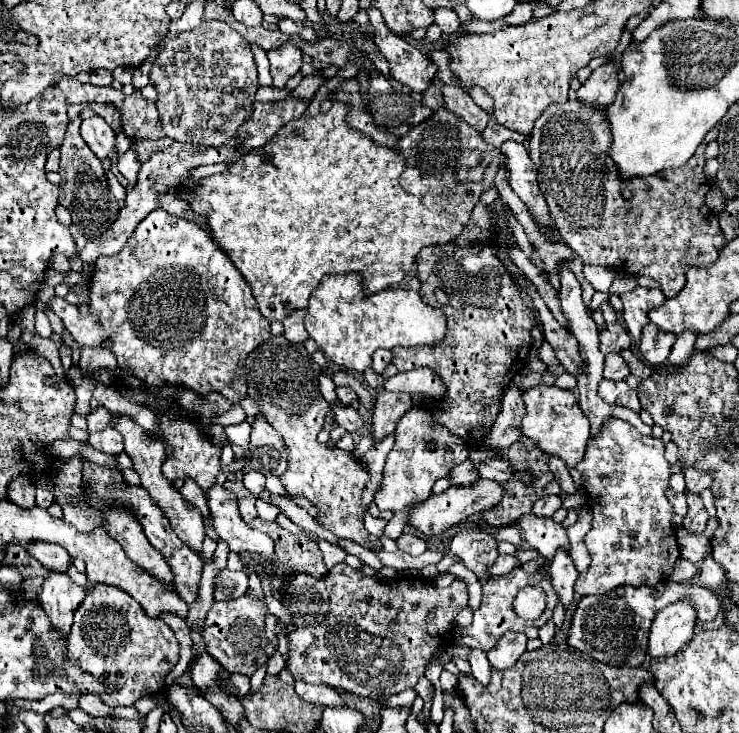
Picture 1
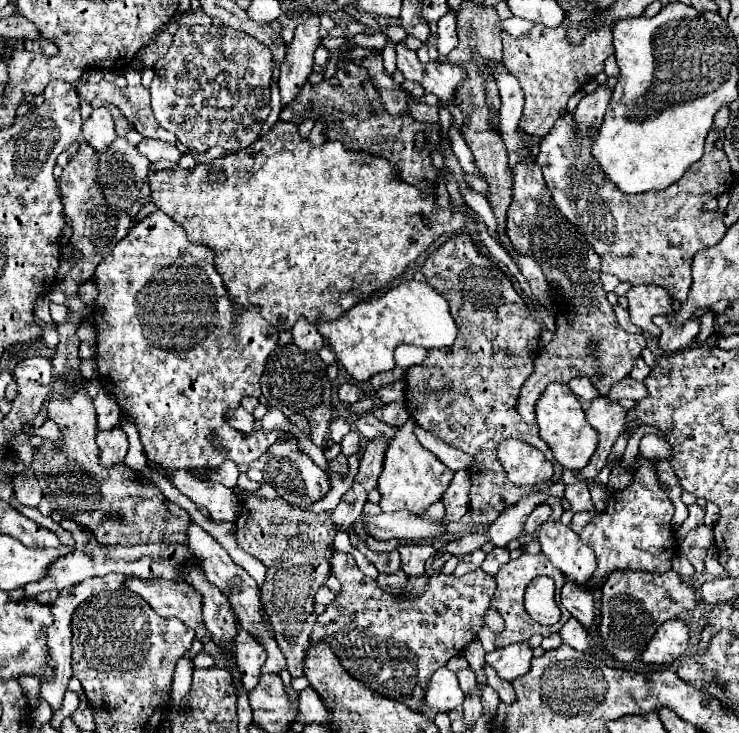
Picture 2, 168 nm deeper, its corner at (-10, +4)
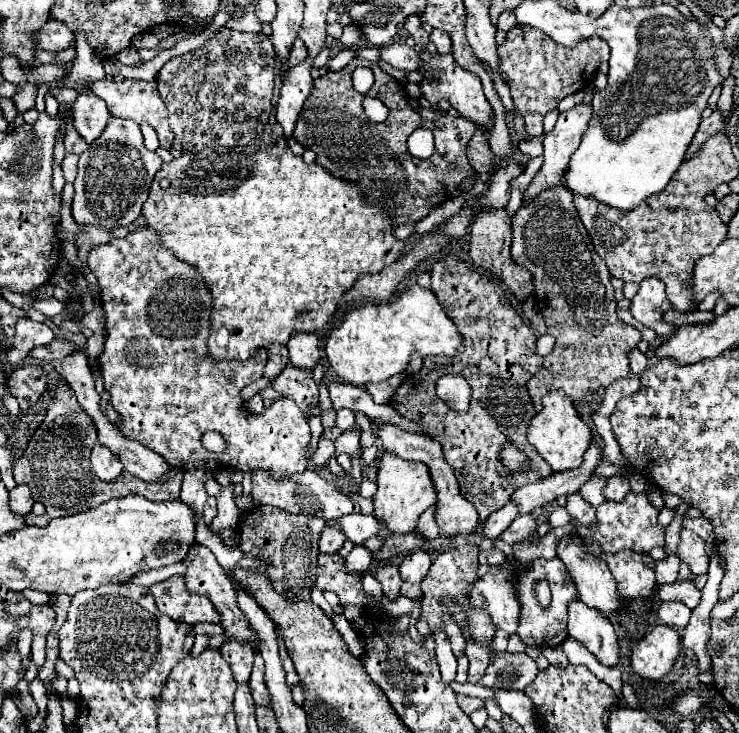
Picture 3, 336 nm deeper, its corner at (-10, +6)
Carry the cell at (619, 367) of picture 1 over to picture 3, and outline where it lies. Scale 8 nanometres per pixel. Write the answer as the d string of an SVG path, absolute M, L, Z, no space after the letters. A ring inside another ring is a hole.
M634 348L634 350L630 352L630 372L632 372L632 374L642 374L644 368L646 368L646 364L648 364L646 354L642 354L638 348Z

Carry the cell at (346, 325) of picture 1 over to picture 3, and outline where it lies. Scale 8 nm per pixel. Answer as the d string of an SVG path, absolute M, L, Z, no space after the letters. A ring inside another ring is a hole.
M418 284L406 286L392 302L366 304L352 310L326 340L326 356L332 370L354 386L382 382L400 374L406 370L412 352L418 352L422 358L434 354L454 356L462 352L462 336L454 322L444 314L434 292Z

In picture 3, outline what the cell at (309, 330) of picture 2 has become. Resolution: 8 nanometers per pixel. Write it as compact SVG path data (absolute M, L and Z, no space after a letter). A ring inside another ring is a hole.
M296 332L288 340L290 350L290 362L298 368L314 368L320 360L320 346L318 336L312 332Z

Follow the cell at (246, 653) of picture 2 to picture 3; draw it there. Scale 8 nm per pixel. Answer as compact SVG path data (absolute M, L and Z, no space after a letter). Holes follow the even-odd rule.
M256 652L254 656L254 668L252 668L252 676L250 676L250 692L252 692L252 698L256 704L270 704L270 698L268 698L268 690L266 690L266 684L264 684L264 660L260 658L260 654Z

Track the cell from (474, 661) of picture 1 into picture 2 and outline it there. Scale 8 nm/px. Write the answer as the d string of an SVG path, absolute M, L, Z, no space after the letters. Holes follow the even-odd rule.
M488 664L484 666L484 670L486 670L486 676L488 676L488 686L492 686L492 688L498 692L498 696L500 696L500 700L502 700L504 704L512 704L512 702L516 700L516 692L514 692L512 684L500 680L500 678L496 676L496 672L492 672L492 668L488 668Z

